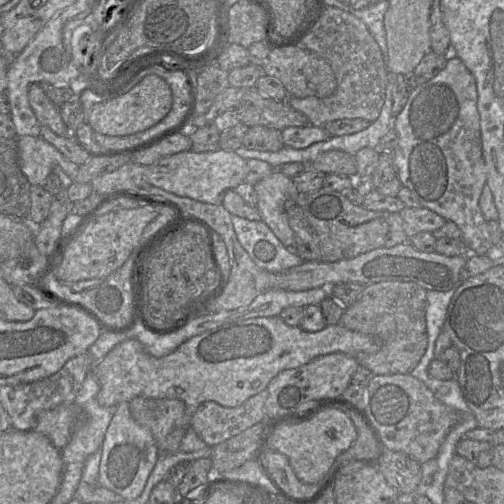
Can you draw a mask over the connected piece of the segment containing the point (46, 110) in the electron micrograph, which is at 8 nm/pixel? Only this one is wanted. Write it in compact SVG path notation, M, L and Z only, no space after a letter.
M39 83L29 86L28 101L41 126L48 127L58 136L69 137L69 129L60 116L59 106L49 100Z

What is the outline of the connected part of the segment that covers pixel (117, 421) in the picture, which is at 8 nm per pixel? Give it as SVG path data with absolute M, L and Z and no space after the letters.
M130 402L117 405L108 426L102 446L99 467L99 484L124 500L133 500L143 492L146 482L159 459L159 449L152 432L137 423L130 413Z

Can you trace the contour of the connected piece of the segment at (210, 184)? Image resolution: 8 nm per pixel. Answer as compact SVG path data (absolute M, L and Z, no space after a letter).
M220 148L202 153L192 150L182 151L143 167L145 167L144 180L152 186L176 196L209 204L220 204L223 194L228 190L234 190L244 182L247 174L246 160L239 157L234 151Z

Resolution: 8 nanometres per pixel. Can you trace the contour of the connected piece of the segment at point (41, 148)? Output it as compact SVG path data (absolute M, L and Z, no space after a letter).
M23 136L17 138L17 146L20 171L31 186L42 185L55 166L61 167L74 181L79 165L68 160L42 137Z

